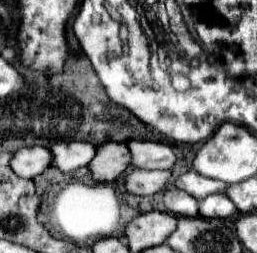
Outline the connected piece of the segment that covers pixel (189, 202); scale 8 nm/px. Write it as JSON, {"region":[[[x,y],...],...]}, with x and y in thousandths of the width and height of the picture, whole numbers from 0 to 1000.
{"region":[[[658,739],[642,755],[642,818],[681,842],[681,850],[728,850],[728,858],[759,858],[774,850],[774,802],[759,779],[743,779],[720,755],[696,755],[689,739]]]}

